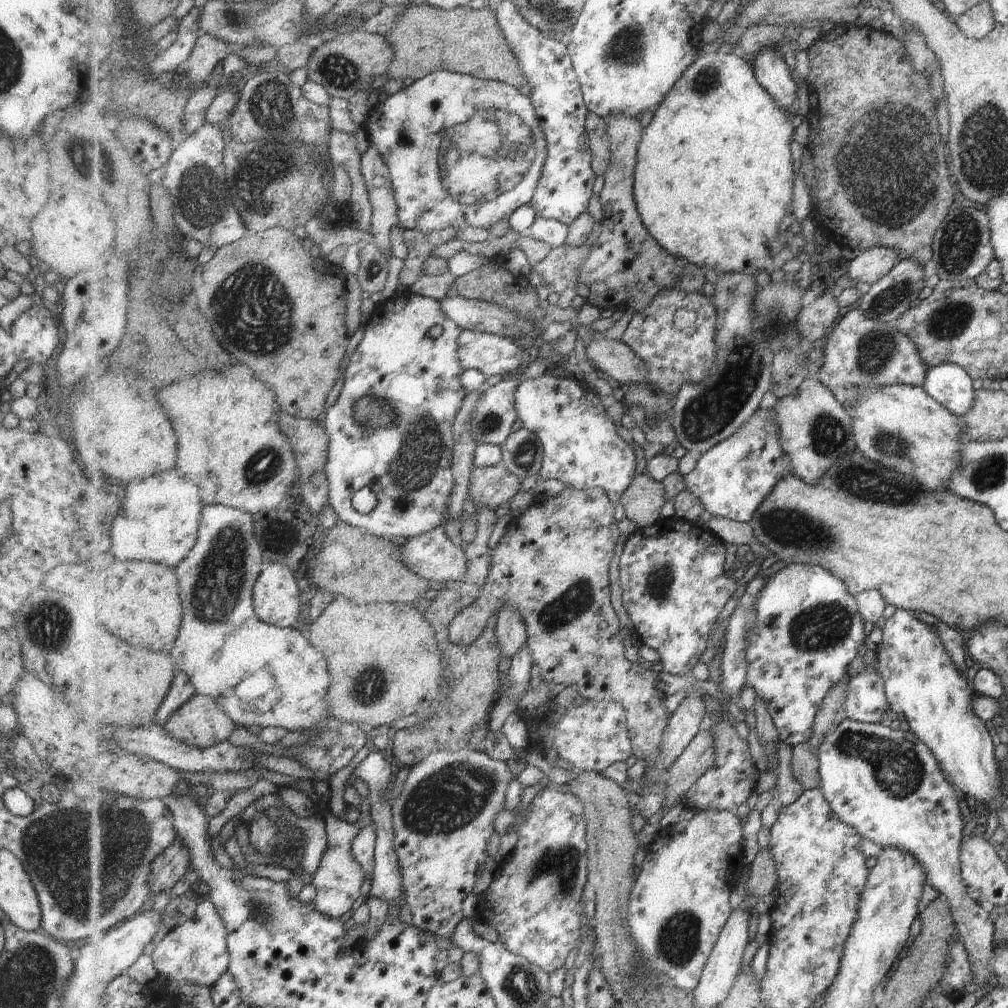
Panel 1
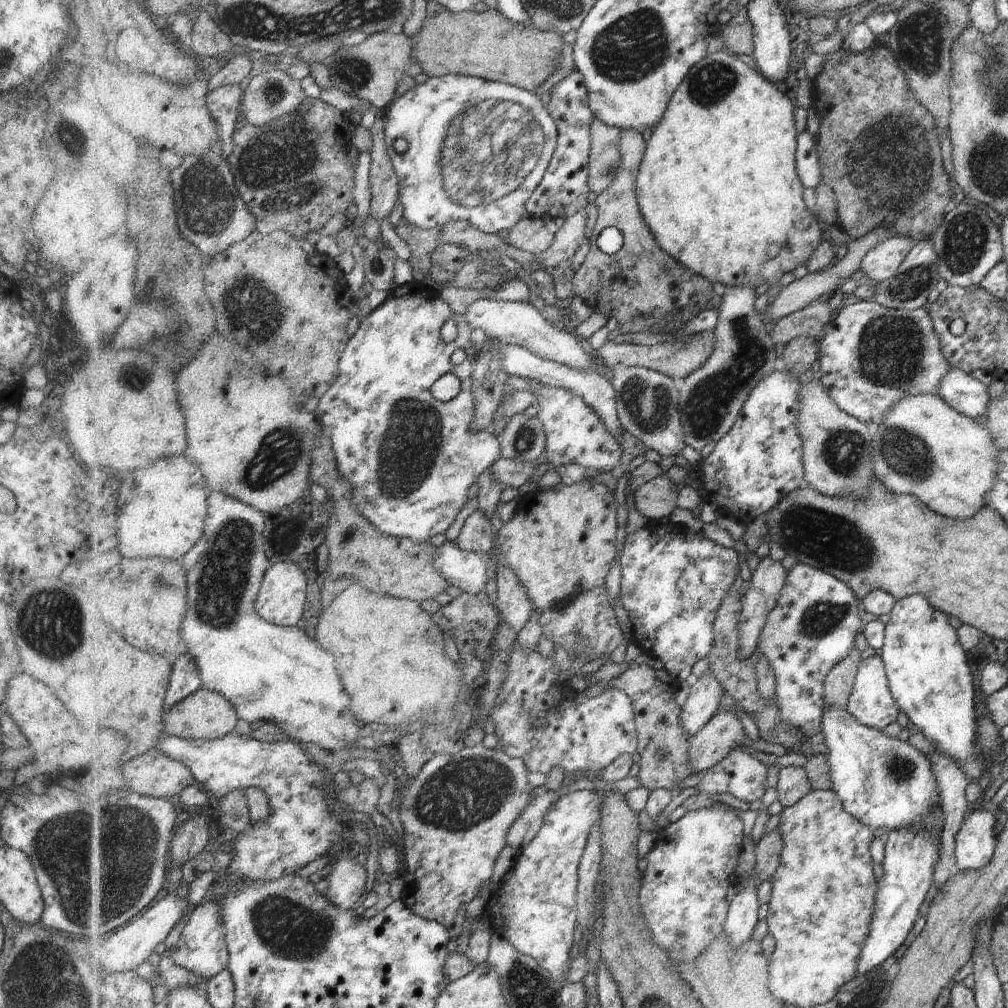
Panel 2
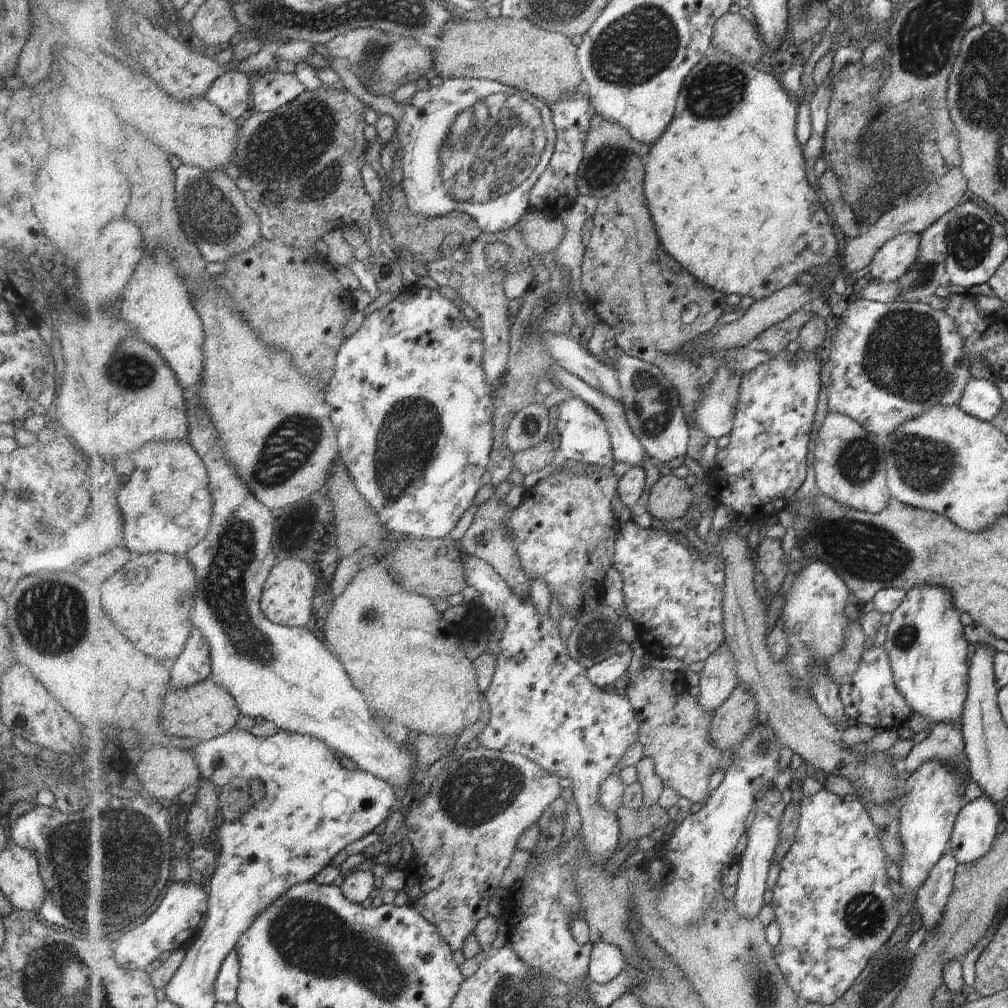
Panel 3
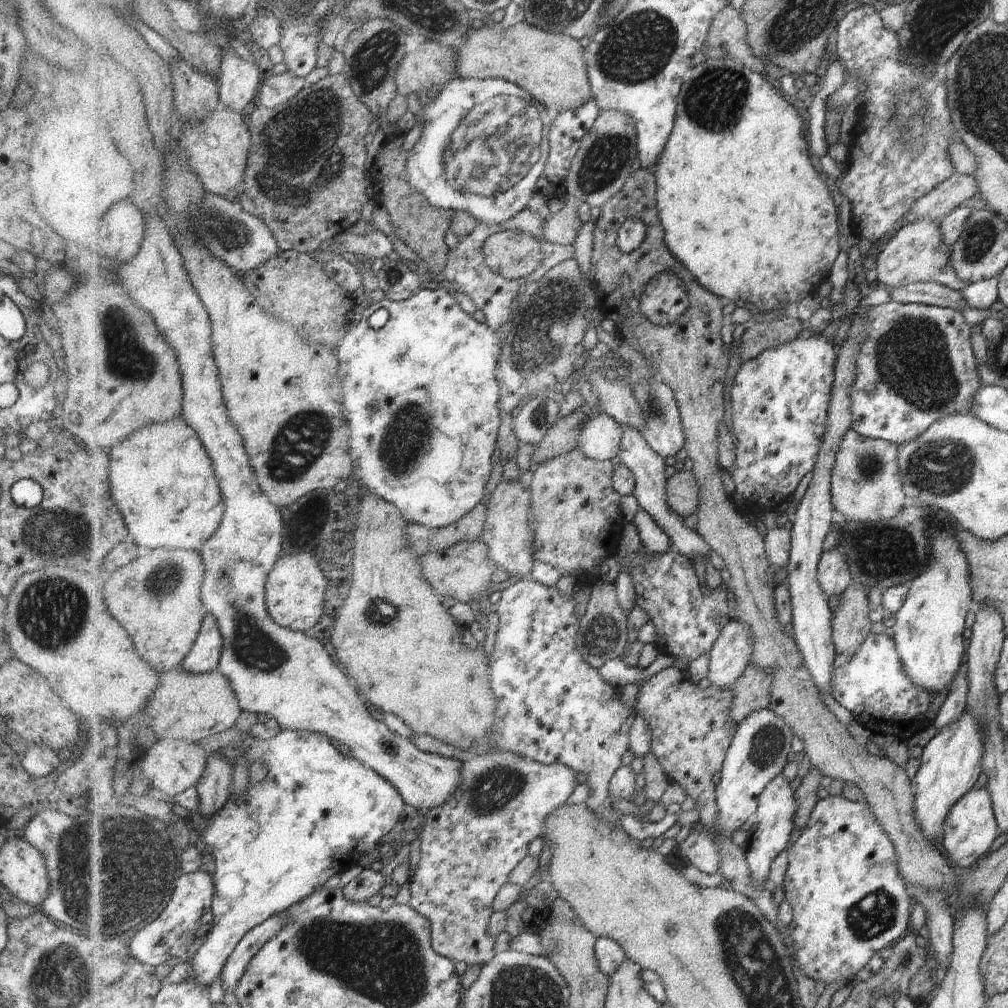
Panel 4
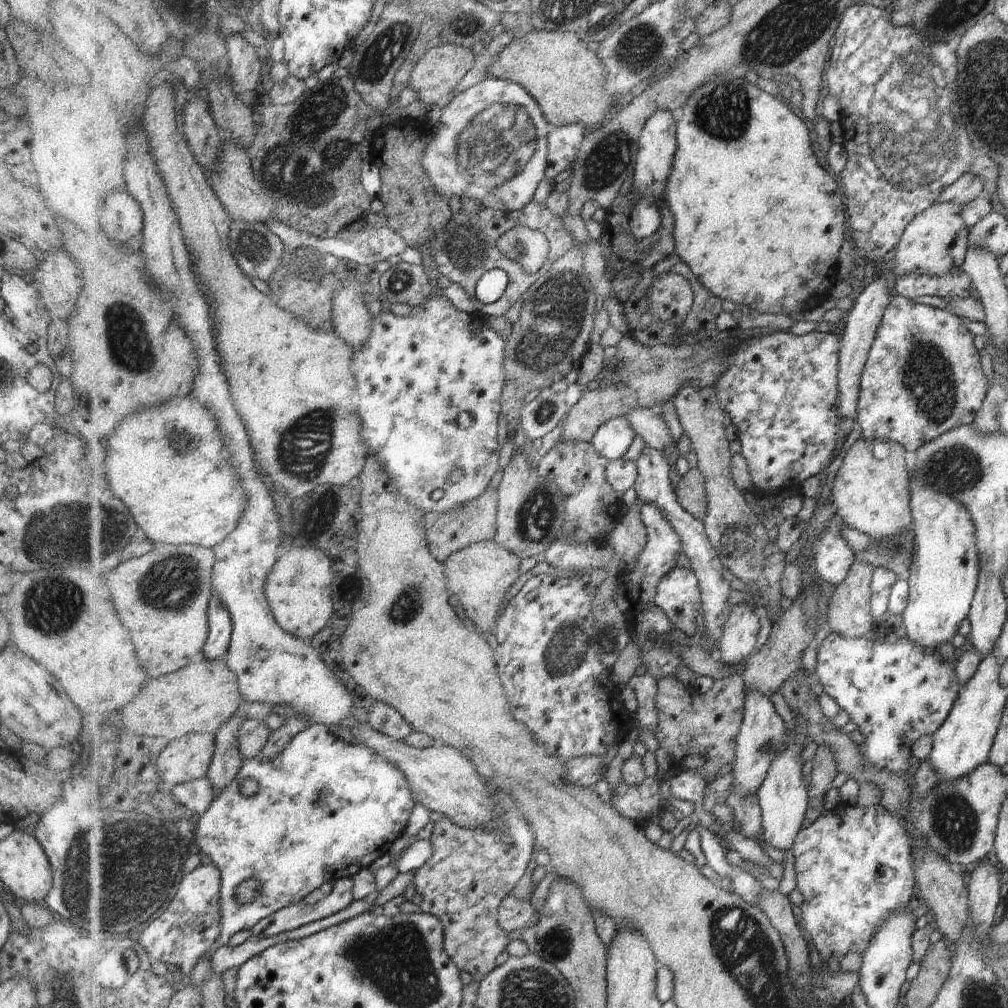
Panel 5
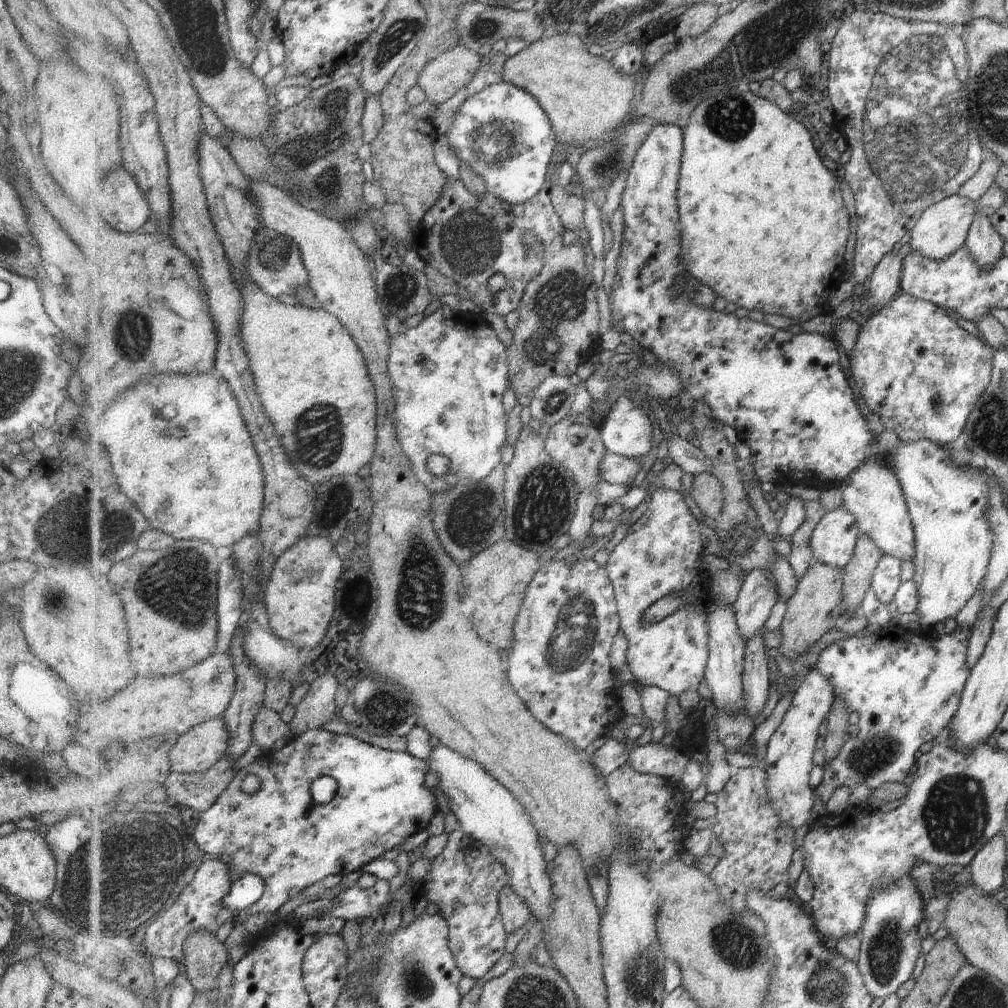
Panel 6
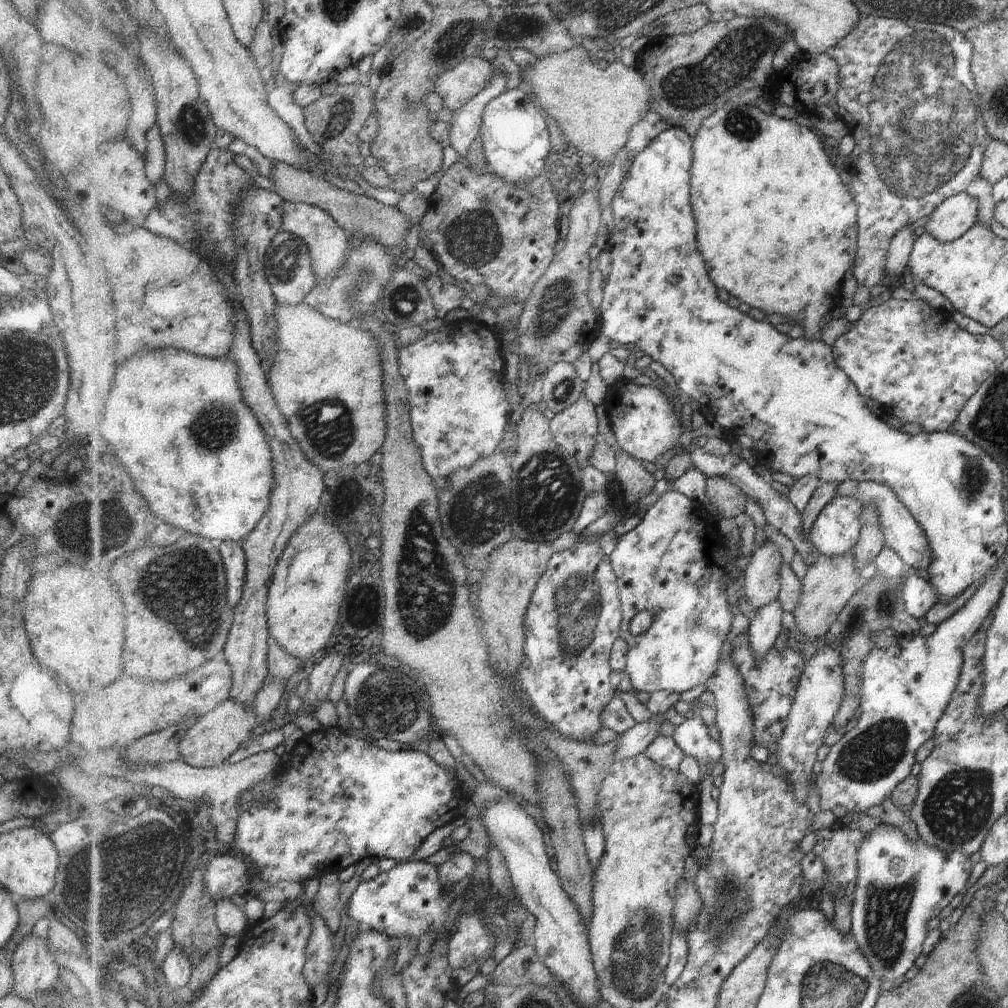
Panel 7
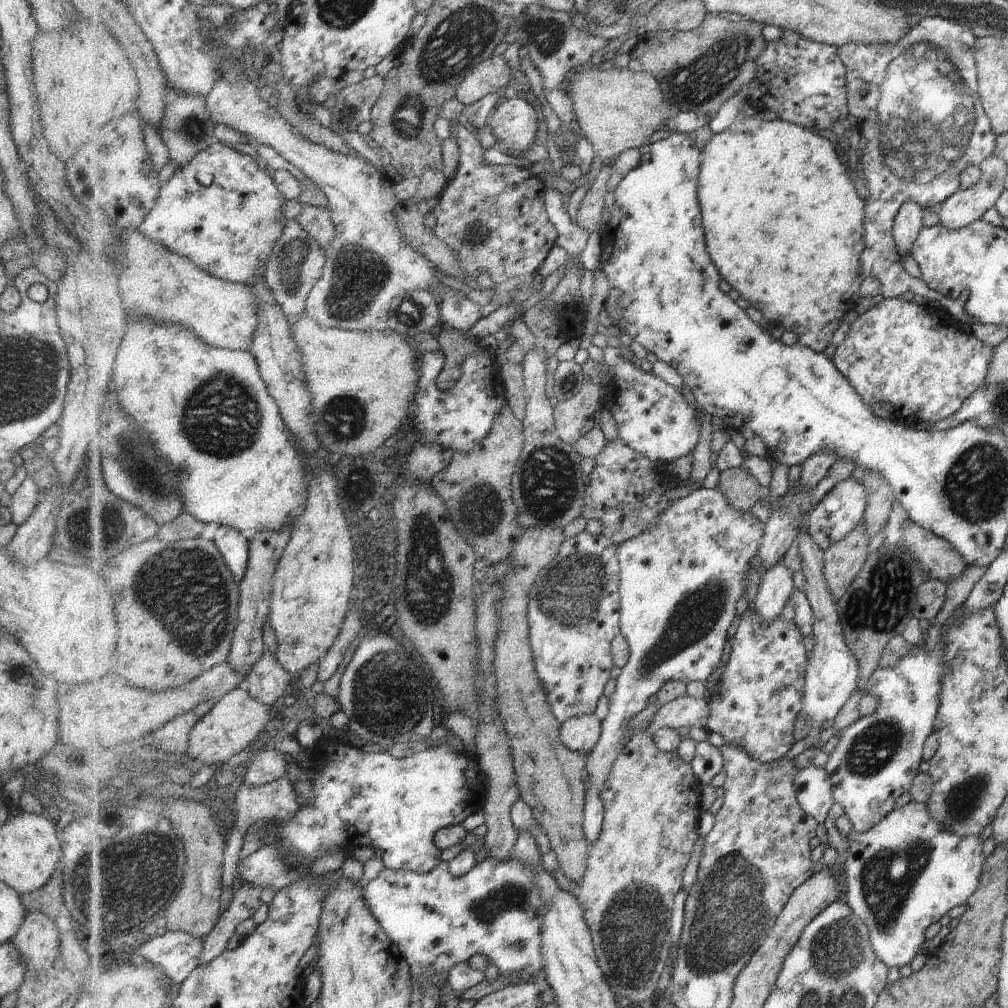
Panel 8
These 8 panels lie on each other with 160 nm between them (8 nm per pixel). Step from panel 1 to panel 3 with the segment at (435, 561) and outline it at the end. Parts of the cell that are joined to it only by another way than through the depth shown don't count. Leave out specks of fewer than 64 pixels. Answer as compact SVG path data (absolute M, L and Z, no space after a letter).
M465 553L463 562L468 586L473 586L480 592L480 601L489 608L492 615L504 616L506 619L506 627L494 643L494 649L498 653L496 672L484 694L491 706L491 718L478 742L481 742L482 747L495 751L521 754L535 762L541 770L569 779L570 790L581 817L579 832L584 840L584 851L587 852L589 864L605 865L613 858L615 850L621 847L621 828L616 814L601 808L599 794L601 784L612 776L613 768L619 765L625 752L640 739L640 720L636 717L636 710L626 694L605 692L587 678L587 669L569 654L568 642L561 636L558 622L551 620L548 614L540 614L529 593L523 596L515 594L493 566L477 556Z

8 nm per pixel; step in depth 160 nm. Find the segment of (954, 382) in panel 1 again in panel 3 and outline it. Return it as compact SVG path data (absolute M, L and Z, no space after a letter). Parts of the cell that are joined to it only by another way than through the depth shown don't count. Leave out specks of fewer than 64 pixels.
M970 377L956 406L964 414L988 423L1006 404L994 383Z

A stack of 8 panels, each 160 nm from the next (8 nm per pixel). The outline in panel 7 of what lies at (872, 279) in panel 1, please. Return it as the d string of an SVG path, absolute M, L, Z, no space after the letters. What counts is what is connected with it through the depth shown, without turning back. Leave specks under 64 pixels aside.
M965 191L950 196L930 214L925 231L939 242L955 240L976 223L977 209L977 199Z

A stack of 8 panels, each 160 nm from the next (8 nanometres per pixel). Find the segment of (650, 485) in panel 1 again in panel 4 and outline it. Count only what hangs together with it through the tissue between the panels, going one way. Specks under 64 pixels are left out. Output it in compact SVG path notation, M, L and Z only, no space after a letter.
M693 470L680 471L667 480L667 504L681 519L697 514L700 506L700 487Z

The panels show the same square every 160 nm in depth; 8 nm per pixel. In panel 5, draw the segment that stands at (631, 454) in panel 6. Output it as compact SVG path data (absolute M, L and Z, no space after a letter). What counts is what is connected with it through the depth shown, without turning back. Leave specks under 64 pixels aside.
M617 417L597 430L592 444L597 454L610 462L617 461L626 458L629 450L635 448L635 436L636 431L629 424L628 418Z

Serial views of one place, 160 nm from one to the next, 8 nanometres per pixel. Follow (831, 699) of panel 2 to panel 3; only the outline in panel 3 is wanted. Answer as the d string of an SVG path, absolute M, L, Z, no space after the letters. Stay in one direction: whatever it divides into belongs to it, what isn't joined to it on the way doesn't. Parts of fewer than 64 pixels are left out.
M849 621L848 636L851 638L849 644L837 654L833 654L833 658L829 658L827 662L827 670L839 686L849 684L861 665L866 639L861 621Z

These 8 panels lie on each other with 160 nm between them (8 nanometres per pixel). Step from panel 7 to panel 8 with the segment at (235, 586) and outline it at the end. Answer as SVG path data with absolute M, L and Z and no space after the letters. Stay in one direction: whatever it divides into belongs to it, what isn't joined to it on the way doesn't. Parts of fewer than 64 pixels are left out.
M209 524L203 534L205 538L211 538L223 554L223 558L229 563L235 578L243 580L248 569L250 557L250 542L235 530L232 526Z

